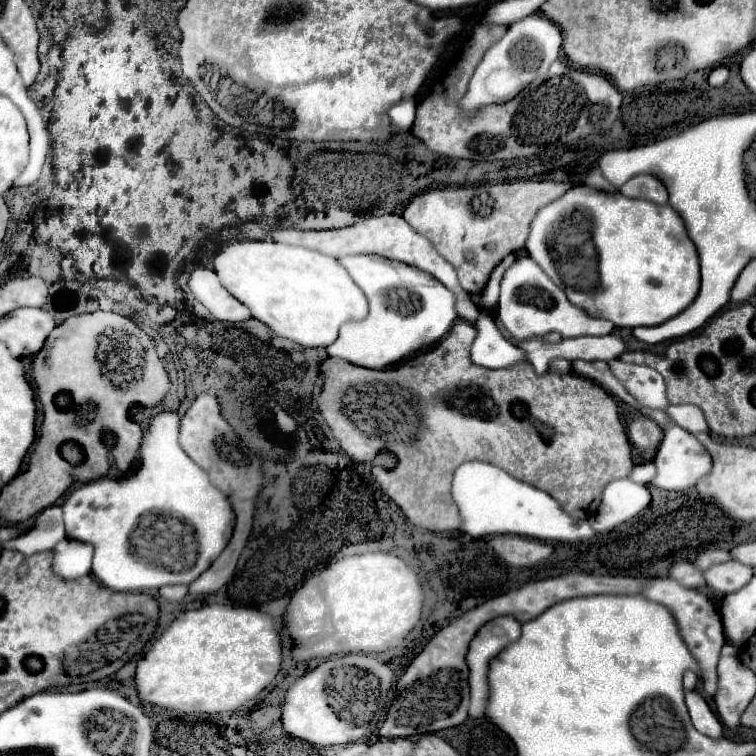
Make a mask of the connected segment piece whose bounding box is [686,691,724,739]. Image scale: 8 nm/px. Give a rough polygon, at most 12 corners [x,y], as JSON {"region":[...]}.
{"region":[[698,691],[686,693],[692,725],[710,739],[724,737],[722,723]]}

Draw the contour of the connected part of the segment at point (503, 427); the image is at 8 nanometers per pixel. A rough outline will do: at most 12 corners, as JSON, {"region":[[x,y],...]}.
{"region":[[456,321],[372,371],[322,361],[340,447],[428,531],[488,461],[590,517],[634,469],[614,399],[470,361]]}

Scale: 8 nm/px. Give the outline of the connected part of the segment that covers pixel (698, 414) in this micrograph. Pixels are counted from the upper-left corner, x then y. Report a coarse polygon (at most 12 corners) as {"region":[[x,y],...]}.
{"region":[[678,405],[668,413],[692,435],[708,433],[700,407]]}

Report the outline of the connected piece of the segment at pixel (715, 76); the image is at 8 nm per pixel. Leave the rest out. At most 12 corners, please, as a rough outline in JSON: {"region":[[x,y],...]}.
{"region":[[716,67],[710,73],[708,83],[722,87],[728,81],[726,67]]}

